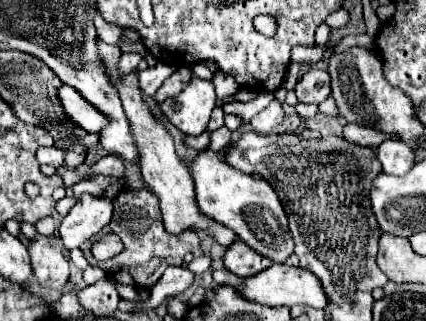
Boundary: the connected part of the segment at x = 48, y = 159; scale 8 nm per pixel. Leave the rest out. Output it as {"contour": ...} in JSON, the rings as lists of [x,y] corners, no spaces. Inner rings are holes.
{"contour":[[[50,146],[50,148],[38,148],[36,152],[36,158],[40,164],[52,164],[54,168],[62,168],[62,162],[64,162],[64,152],[56,146]]]}

